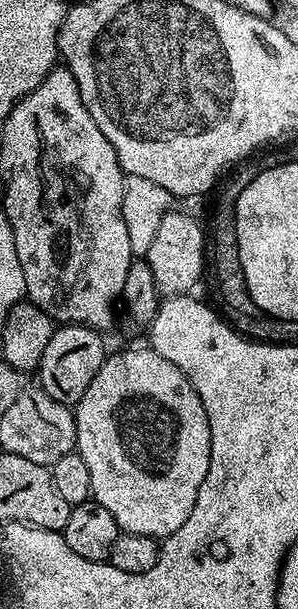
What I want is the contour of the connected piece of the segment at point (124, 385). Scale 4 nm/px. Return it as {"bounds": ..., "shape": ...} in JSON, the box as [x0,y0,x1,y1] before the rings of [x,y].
{"bounds":[73,347,211,539],"shape":[[[152,347],[144,348],[125,349],[122,353],[110,352],[106,356],[105,362],[99,367],[99,371],[95,371],[95,379],[91,379],[87,391],[83,391],[83,399],[79,399],[75,406],[73,414],[75,439],[77,440],[75,451],[81,456],[83,463],[87,463],[87,475],[91,479],[91,491],[93,492],[92,500],[107,507],[107,511],[111,511],[118,530],[147,535],[154,539],[164,539],[170,537],[175,531],[179,531],[179,527],[183,527],[187,523],[187,519],[195,507],[199,487],[203,487],[203,479],[207,475],[209,456],[211,455],[211,447],[203,440],[208,438],[209,424],[207,415],[203,411],[203,403],[199,399],[195,387],[191,387],[187,375],[183,375],[183,371],[179,371],[179,367],[175,367],[169,358],[159,355]]]}

